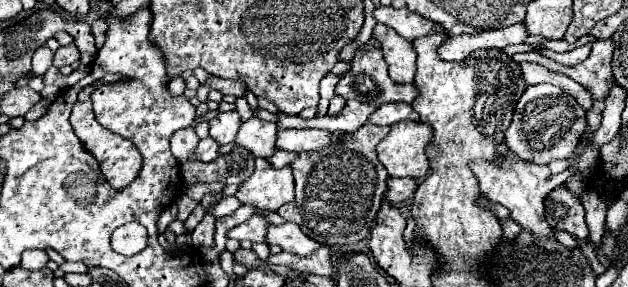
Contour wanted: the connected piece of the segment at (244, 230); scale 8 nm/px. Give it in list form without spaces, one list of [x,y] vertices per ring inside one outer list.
[[[254,214],[248,222],[232,228],[228,232],[228,238],[236,238],[236,240],[250,240],[250,242],[266,242],[266,234],[268,234],[268,218],[264,214]]]

